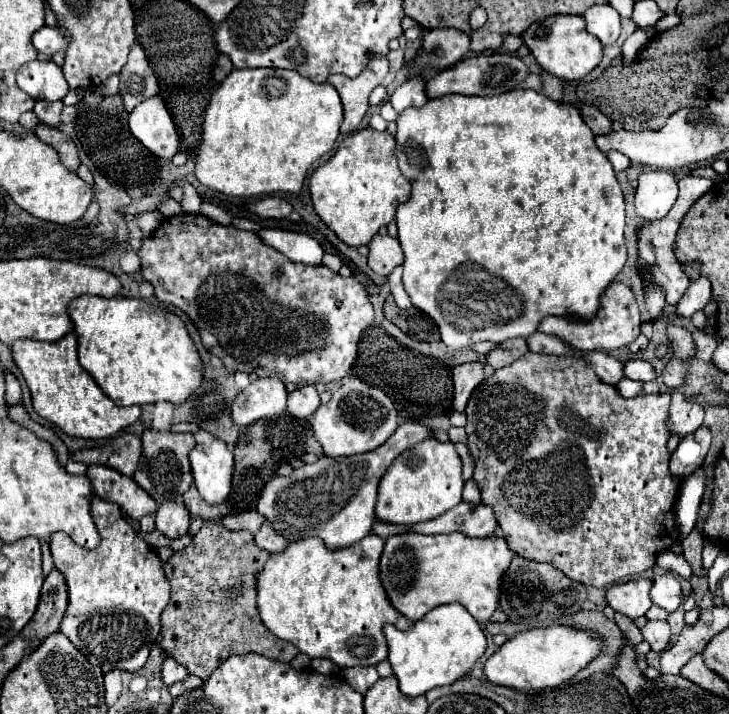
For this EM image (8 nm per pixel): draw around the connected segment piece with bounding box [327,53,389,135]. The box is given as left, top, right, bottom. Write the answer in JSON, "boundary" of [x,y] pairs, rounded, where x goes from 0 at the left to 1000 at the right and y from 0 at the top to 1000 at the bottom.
{"boundary":[[[509,74],[503,94],[487,111],[471,108],[471,105],[451,105],[449,113],[462,125],[473,155],[473,167],[468,172],[471,189],[479,189],[492,181],[506,153],[506,144],[503,144],[506,130],[523,116],[523,111],[528,111],[531,99],[534,99],[534,83],[525,77]]]}

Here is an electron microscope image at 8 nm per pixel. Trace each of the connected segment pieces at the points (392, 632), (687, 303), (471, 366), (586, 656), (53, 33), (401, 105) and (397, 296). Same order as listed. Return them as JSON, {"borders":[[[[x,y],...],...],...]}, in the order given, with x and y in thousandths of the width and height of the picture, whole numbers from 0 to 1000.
{"borders":[[[[627,845],[591,853],[558,884],[547,884],[542,875],[528,875],[525,889],[534,903],[534,926],[547,951],[547,965],[558,976],[583,973],[594,962],[624,957],[627,951],[641,945],[641,940],[665,915],[668,906],[657,873],[635,847]]],[[[959,388],[953,396],[945,399],[940,416],[929,424],[926,438],[934,444],[948,444],[951,438],[962,436],[975,419],[975,396],[970,388]]],[[[657,506],[649,508],[635,508],[630,514],[621,517],[621,539],[624,539],[624,550],[621,550],[621,576],[638,576],[638,567],[649,550],[649,545],[665,531],[663,525],[663,511]]],[[[772,875],[728,881],[709,887],[704,895],[693,898],[665,926],[663,943],[676,959],[690,959],[712,968],[767,962],[770,957],[781,954],[791,940],[802,937],[824,915],[824,903],[824,895],[811,884],[797,884]]],[[[59,38],[45,49],[45,63],[53,74],[64,74],[64,77],[75,77],[78,71],[89,71],[92,69],[92,57],[89,52],[81,46],[81,41],[75,38]]],[[[578,108],[556,113],[550,122],[542,125],[534,141],[545,158],[553,158],[558,150],[580,150],[586,144],[583,113]]],[[[542,374],[542,377],[536,380],[536,385],[531,388],[531,394],[534,394],[534,402],[536,402],[536,413],[539,413],[542,424],[545,424],[550,433],[561,433],[561,430],[564,430],[564,419],[558,416],[558,410],[556,410],[556,405],[553,405],[550,380],[553,380],[550,374]]]]}

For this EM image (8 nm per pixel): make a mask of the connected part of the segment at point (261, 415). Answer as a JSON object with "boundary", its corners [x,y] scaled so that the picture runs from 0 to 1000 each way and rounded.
{"boundary":[[[355,528],[320,556],[317,587],[322,595],[344,595],[353,587],[369,587],[391,576],[394,545],[380,528]]]}

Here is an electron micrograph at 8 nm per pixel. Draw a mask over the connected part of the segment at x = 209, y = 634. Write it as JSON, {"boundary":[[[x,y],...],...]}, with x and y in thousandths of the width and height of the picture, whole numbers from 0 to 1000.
{"boundary":[[[281,730],[267,746],[262,763],[240,772],[226,794],[226,805],[235,819],[235,842],[221,859],[221,906],[224,912],[248,929],[259,943],[284,951],[295,937],[300,923],[311,923],[317,915],[355,915],[364,920],[377,920],[380,926],[399,926],[410,909],[377,892],[358,870],[353,859],[353,831],[350,808],[364,791],[369,775],[361,775],[347,758],[342,744],[314,744],[300,730]]]}

